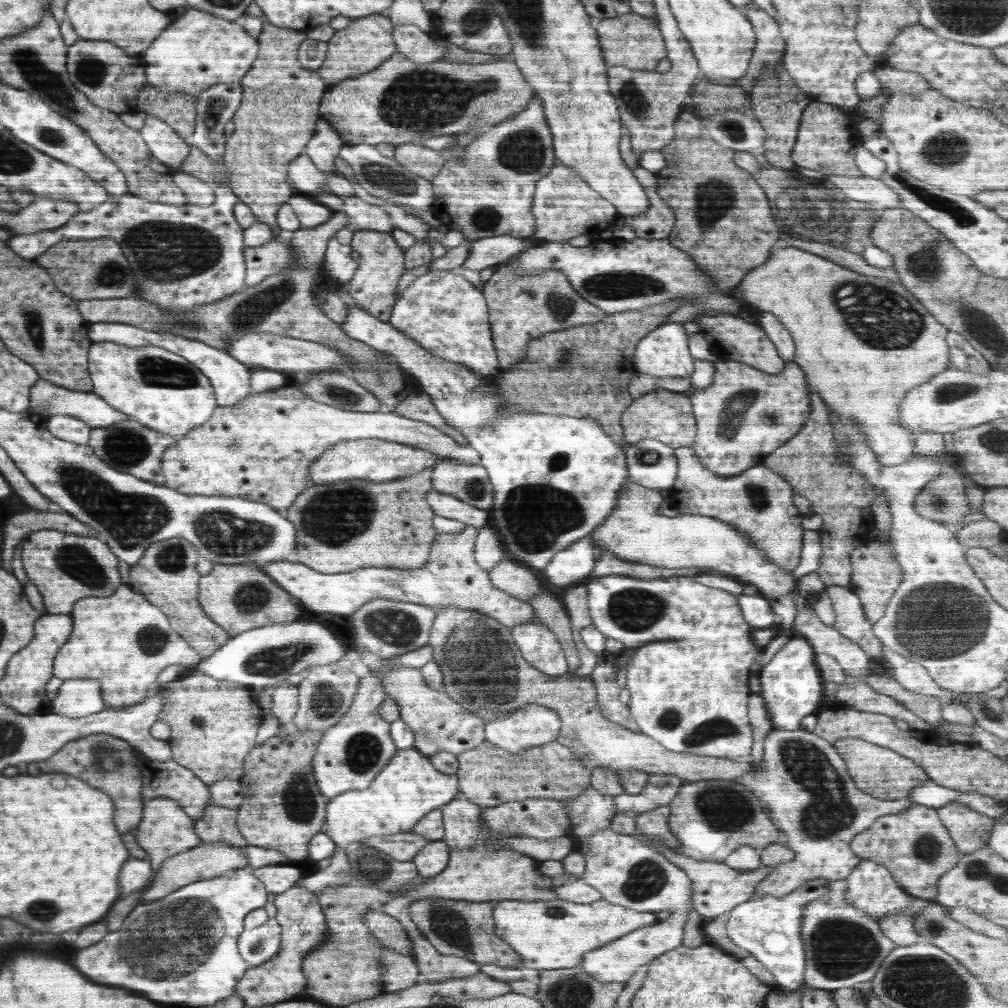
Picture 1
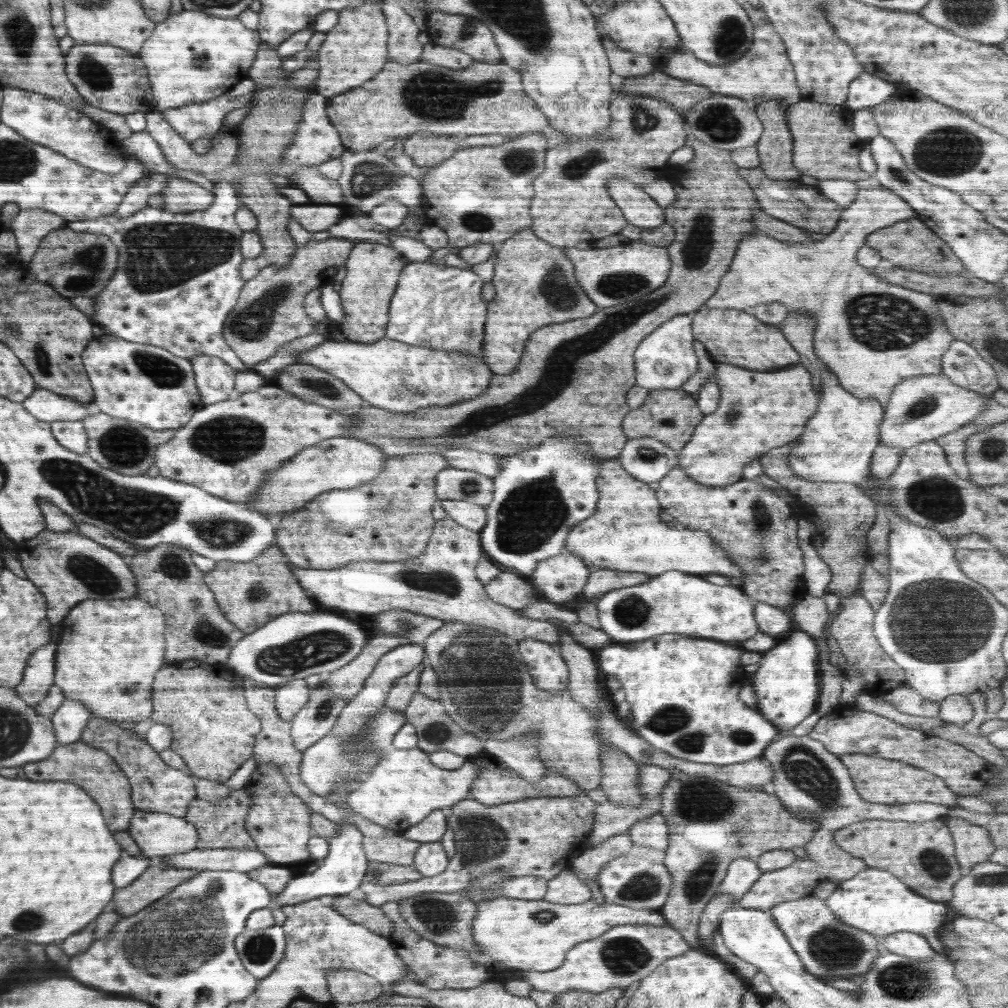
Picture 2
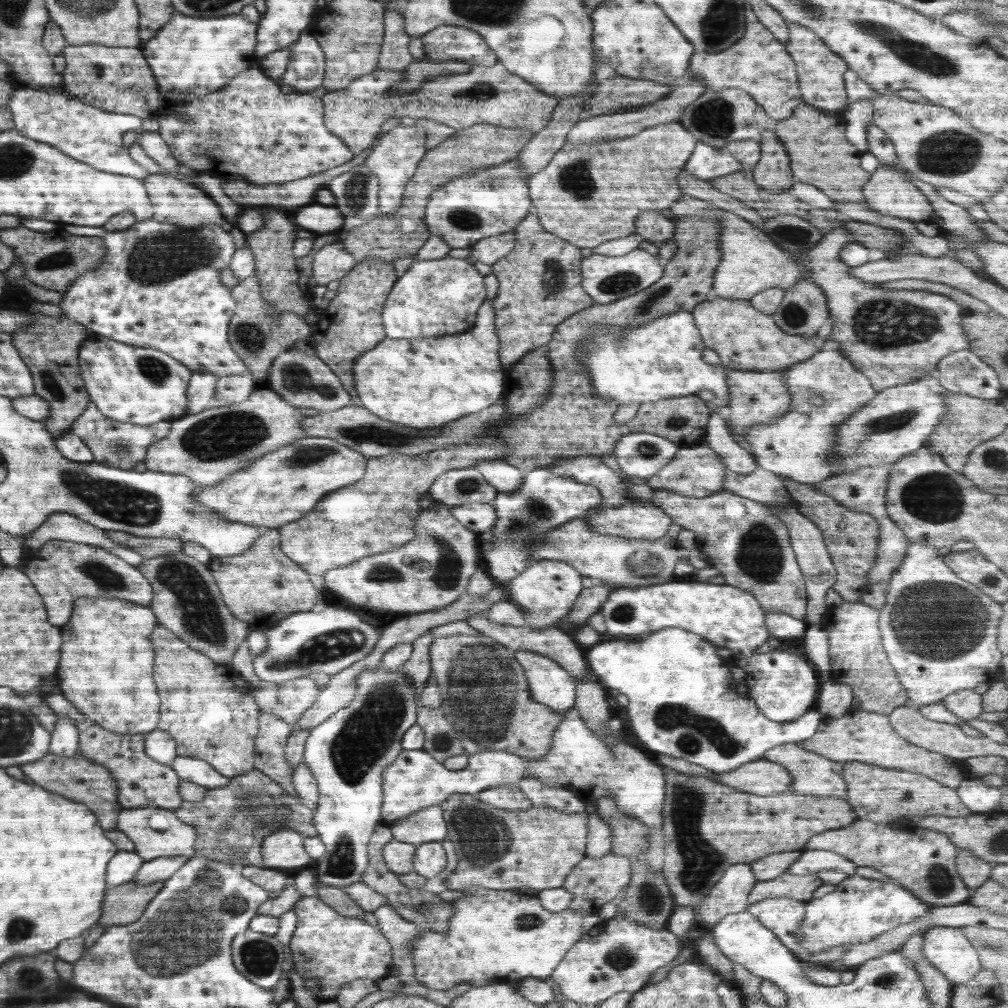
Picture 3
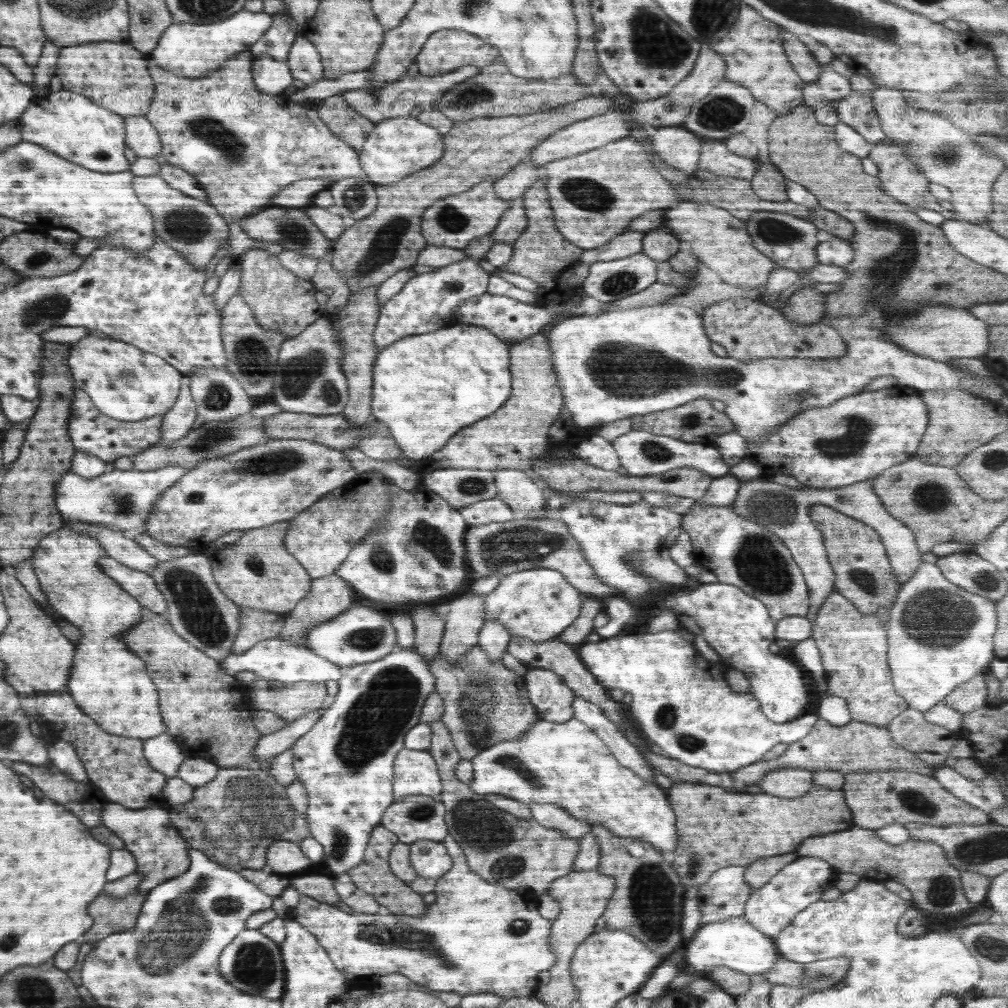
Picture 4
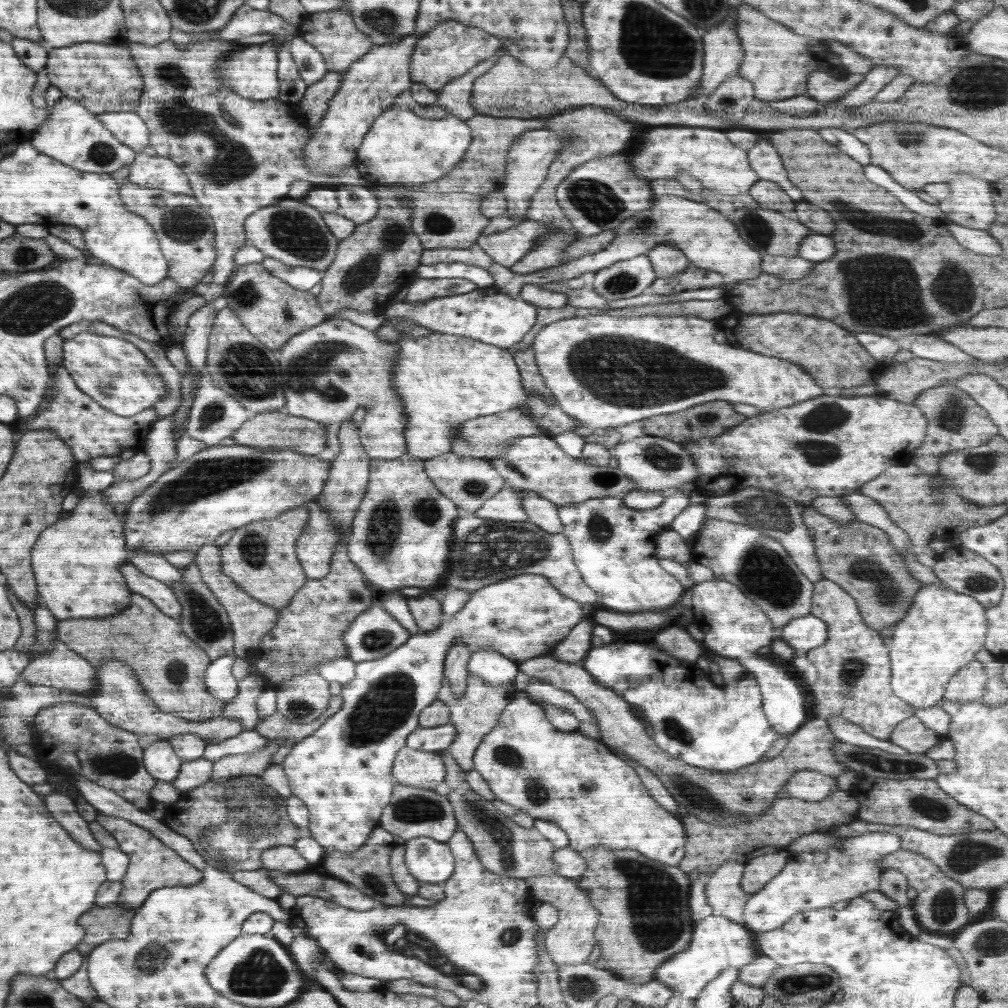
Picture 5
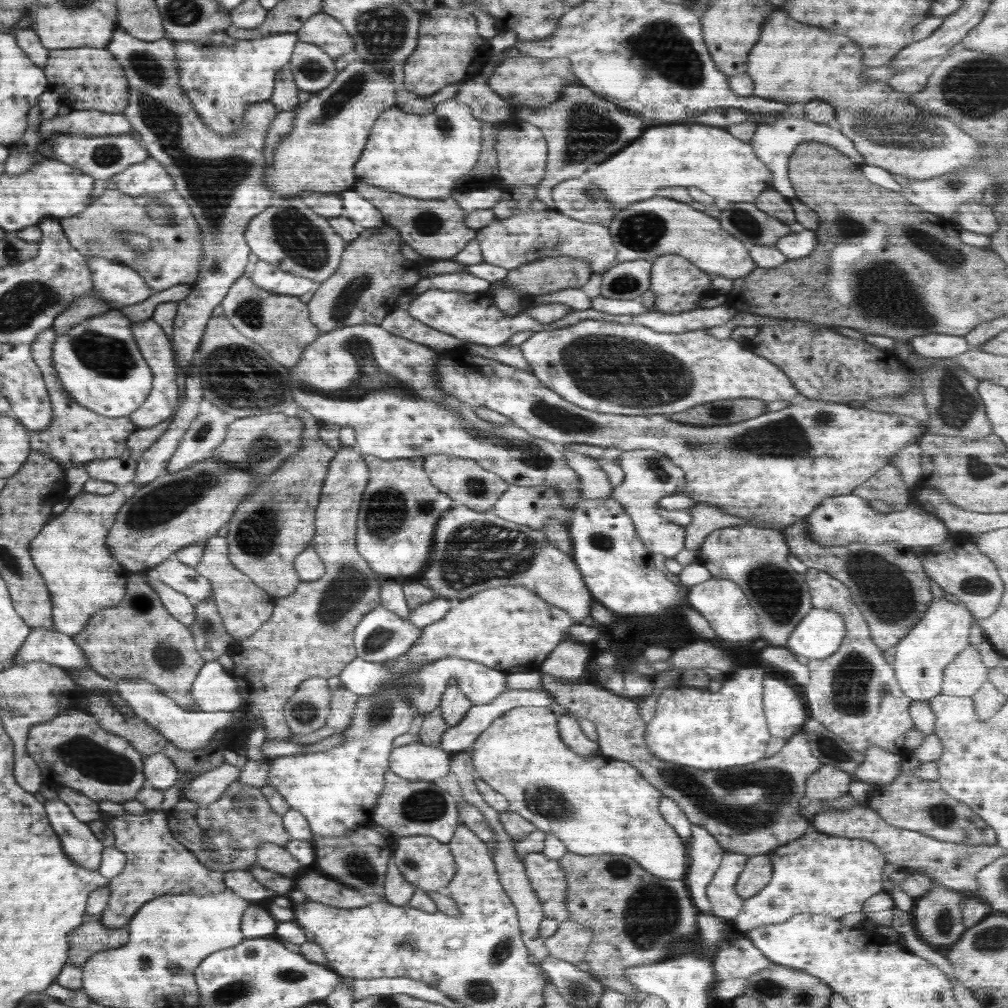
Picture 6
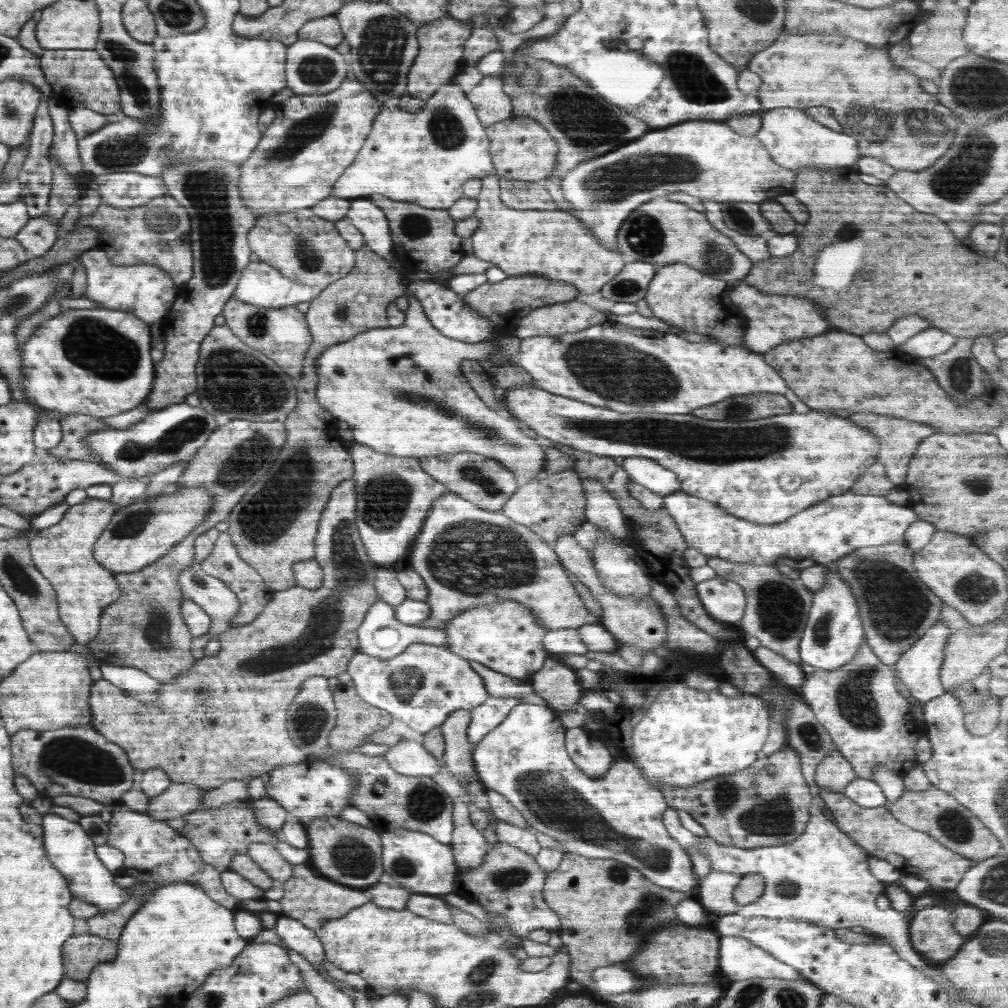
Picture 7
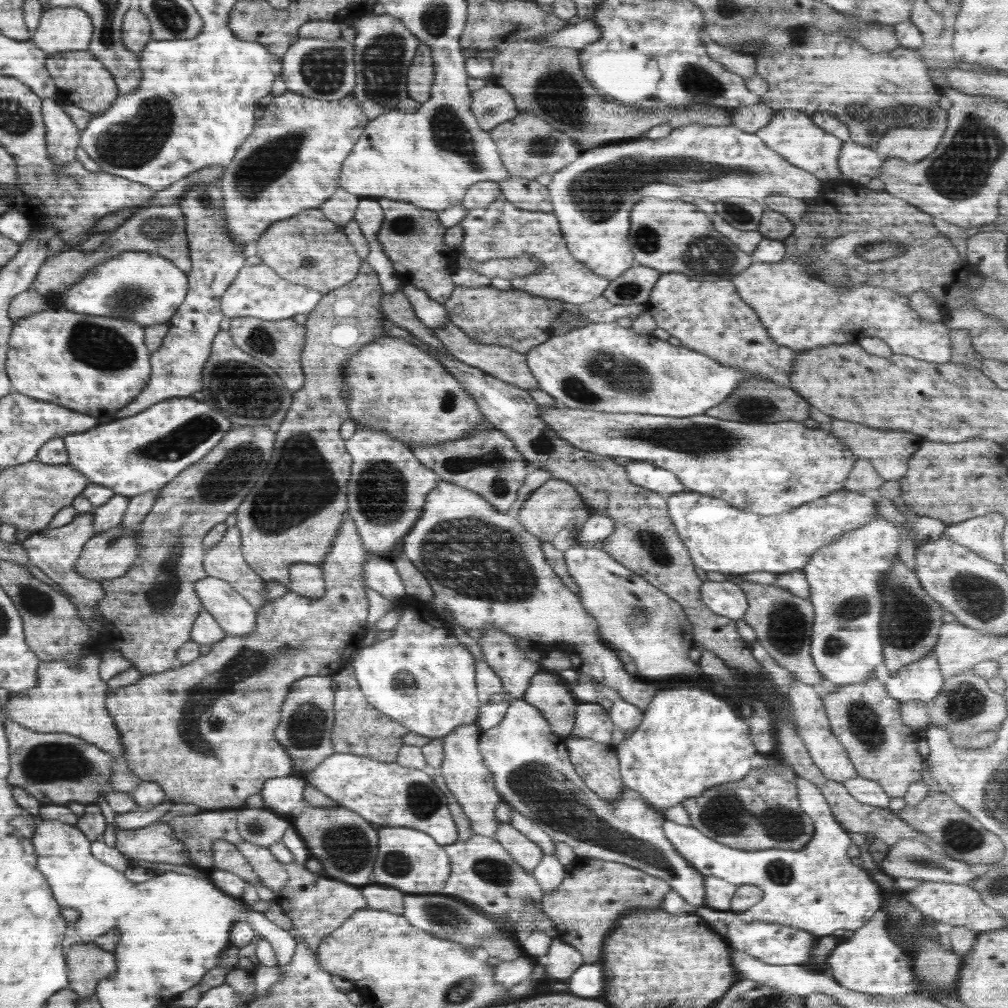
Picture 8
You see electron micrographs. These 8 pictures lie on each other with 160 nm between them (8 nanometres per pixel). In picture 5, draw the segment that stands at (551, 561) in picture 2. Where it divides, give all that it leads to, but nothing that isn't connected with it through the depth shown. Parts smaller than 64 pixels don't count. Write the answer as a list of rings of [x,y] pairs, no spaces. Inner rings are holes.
[[[521,574],[512,578],[506,578],[506,580],[483,586],[480,590],[471,593],[469,601],[454,615],[446,618],[446,620],[436,630],[431,630],[428,633],[418,633],[415,636],[411,636],[407,640],[407,643],[398,646],[391,654],[378,658],[376,661],[360,662],[356,666],[356,676],[347,685],[343,685],[340,697],[342,697],[342,710],[338,710],[331,717],[327,718],[327,721],[323,725],[320,725],[310,736],[299,740],[297,743],[292,744],[292,748],[289,754],[285,757],[285,761],[281,763],[284,770],[284,776],[286,776],[291,794],[295,797],[301,798],[302,802],[307,806],[309,810],[309,829],[310,836],[314,837],[316,842],[323,846],[325,854],[331,854],[333,850],[339,850],[340,852],[354,852],[359,846],[362,846],[370,832],[374,827],[379,826],[380,817],[382,811],[388,804],[390,804],[393,786],[396,784],[392,779],[392,768],[397,755],[397,752],[404,748],[407,736],[419,727],[419,716],[422,710],[425,710],[432,702],[437,700],[437,694],[440,692],[440,682],[443,680],[444,662],[446,656],[448,656],[448,650],[454,646],[454,644],[463,644],[468,648],[470,654],[478,652],[478,650],[496,650],[498,654],[506,657],[506,660],[514,662],[517,667],[530,660],[530,658],[538,656],[546,656],[546,654],[553,654],[555,647],[562,642],[573,626],[576,626],[583,618],[582,605],[576,602],[574,599],[564,596],[558,589],[550,584],[550,581],[546,577],[537,574]]]

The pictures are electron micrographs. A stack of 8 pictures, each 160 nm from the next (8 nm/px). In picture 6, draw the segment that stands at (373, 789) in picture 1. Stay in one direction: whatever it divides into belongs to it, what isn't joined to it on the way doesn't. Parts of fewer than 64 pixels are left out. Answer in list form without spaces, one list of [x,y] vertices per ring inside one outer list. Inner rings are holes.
[[[518,706],[508,710],[506,714],[502,714],[500,718],[496,718],[494,722],[488,725],[488,728],[478,736],[475,743],[471,746],[474,770],[479,774],[479,779],[490,785],[496,792],[506,797],[509,804],[509,810],[523,816],[527,821],[530,821],[536,829],[543,830],[546,834],[553,834],[560,839],[566,846],[567,850],[574,854],[588,855],[603,855],[603,854],[621,854],[624,857],[630,857],[636,861],[648,873],[658,876],[658,878],[666,878],[666,880],[684,880],[687,873],[689,856],[684,848],[685,841],[678,836],[674,827],[671,827],[660,814],[659,802],[661,792],[650,785],[638,770],[634,769],[629,762],[613,759],[612,757],[604,756],[602,753],[594,755],[592,758],[584,758],[578,753],[575,753],[569,746],[564,744],[564,741],[559,735],[558,717],[560,713],[556,709],[550,707],[536,706]],[[407,744],[393,748],[389,770],[398,777],[414,781],[435,781],[449,774],[450,755],[440,747]]]

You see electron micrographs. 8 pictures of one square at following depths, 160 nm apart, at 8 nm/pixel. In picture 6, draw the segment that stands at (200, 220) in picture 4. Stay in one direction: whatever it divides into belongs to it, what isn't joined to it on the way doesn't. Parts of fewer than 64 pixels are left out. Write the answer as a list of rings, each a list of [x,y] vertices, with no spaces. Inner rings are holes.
[[[106,189],[93,205],[71,218],[62,218],[66,239],[85,258],[98,256],[134,268],[144,275],[154,291],[164,291],[177,284],[193,284],[203,259],[202,234],[192,211],[177,191],[132,198],[120,190]],[[119,234],[139,234],[151,240],[148,255],[134,255],[123,247]]]

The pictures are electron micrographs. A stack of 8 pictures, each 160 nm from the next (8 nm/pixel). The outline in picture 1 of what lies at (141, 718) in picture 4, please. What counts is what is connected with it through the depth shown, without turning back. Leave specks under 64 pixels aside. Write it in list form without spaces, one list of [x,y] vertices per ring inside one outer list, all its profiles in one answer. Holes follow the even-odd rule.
[[[121,586],[110,596],[81,598],[70,613],[73,618],[73,633],[66,645],[52,664],[52,677],[62,680],[96,679],[101,686],[102,702],[105,708],[122,710],[128,706],[140,705],[149,697],[154,682],[171,665],[184,668],[195,666],[200,662],[198,654],[188,646],[188,642],[172,629],[168,615],[161,607],[154,606],[144,595]]]

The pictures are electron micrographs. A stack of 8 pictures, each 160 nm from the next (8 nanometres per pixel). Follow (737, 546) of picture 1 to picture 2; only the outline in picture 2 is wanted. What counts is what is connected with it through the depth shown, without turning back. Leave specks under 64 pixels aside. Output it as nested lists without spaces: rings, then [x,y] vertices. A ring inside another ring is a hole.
[[[619,457],[601,461],[596,483],[598,504],[594,514],[571,528],[565,542],[565,551],[582,558],[588,566],[597,569],[612,569],[618,572],[646,572],[658,576],[670,570],[688,572],[688,574],[721,574],[728,577],[743,578],[741,566],[730,560],[728,553],[719,548],[717,542],[708,533],[678,524],[670,526],[659,517],[661,508],[655,490],[648,484],[631,477],[621,465]]]

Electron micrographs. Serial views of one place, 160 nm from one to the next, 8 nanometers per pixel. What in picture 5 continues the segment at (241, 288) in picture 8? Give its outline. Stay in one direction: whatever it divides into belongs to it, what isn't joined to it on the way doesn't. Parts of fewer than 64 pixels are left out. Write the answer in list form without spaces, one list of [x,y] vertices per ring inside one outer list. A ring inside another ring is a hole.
[[[264,257],[261,263],[272,276],[277,276],[296,290],[309,291],[315,284],[320,283],[324,276],[324,271],[303,266],[288,266],[275,258]]]

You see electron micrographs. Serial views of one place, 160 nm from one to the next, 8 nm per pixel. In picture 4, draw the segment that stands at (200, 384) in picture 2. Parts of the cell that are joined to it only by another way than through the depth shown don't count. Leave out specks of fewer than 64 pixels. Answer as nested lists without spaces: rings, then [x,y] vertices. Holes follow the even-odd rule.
[[[188,376],[182,377],[180,396],[173,408],[163,415],[158,442],[161,445],[173,445],[176,441],[182,440],[182,436],[186,436],[196,424],[197,412],[190,392],[190,381]]]

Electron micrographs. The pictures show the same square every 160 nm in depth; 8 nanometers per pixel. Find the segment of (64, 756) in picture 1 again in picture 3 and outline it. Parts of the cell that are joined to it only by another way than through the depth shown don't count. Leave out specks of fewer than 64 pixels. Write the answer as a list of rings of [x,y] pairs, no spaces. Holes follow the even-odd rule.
[[[80,752],[74,756],[63,757],[59,754],[50,753],[48,756],[41,758],[26,765],[19,765],[25,776],[28,776],[34,784],[54,790],[56,794],[62,794],[66,798],[72,798],[84,803],[95,815],[98,822],[105,831],[117,828],[117,818],[123,809],[119,799],[117,782],[114,781],[113,775],[110,774],[104,765],[92,762],[88,757],[82,756]]]

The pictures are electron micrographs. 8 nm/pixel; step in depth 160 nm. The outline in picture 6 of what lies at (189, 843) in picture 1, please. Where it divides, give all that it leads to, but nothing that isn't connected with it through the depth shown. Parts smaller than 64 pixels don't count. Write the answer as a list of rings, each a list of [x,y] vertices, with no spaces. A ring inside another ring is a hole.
[[[160,809],[146,815],[132,815],[126,812],[122,816],[106,819],[107,827],[115,836],[113,844],[124,852],[127,858],[122,872],[109,882],[110,899],[98,920],[111,929],[120,929],[140,912],[142,906],[153,898],[172,893],[194,893],[197,895],[217,895],[227,888],[225,873],[206,868],[174,837],[168,823],[168,813]]]

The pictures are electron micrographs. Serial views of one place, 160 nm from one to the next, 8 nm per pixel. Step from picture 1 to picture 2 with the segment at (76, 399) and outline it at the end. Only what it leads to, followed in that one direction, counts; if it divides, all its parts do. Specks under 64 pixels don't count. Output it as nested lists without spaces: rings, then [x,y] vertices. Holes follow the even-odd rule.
[[[37,388],[24,402],[30,414],[44,422],[84,420],[95,412],[93,404],[85,405],[76,399]]]

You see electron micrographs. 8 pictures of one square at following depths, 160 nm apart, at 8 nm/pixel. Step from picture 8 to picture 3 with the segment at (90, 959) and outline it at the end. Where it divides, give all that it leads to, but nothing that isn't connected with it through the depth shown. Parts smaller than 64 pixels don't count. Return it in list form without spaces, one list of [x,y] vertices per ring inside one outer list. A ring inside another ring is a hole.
[[[130,881],[111,888],[106,893],[102,922],[98,921],[98,926],[110,928],[136,922],[164,883],[160,881],[142,886]]]

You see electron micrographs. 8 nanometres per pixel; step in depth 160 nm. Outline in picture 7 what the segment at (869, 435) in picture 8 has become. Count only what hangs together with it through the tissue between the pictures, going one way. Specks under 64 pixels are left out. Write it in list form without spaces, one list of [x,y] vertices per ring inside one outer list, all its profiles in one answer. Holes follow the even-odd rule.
[[[853,413],[847,417],[850,422],[859,424],[858,428],[874,432],[878,442],[879,453],[877,462],[883,464],[886,469],[887,477],[897,486],[902,487],[907,477],[908,464],[914,456],[915,450],[926,439],[932,436],[933,428],[926,423],[914,422],[906,419],[887,417],[874,413]]]

